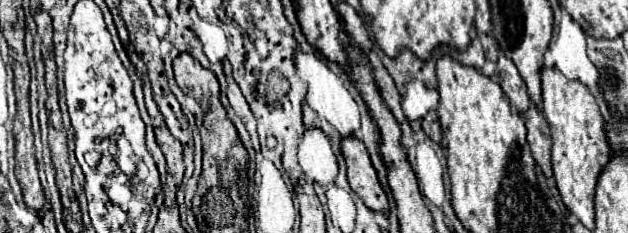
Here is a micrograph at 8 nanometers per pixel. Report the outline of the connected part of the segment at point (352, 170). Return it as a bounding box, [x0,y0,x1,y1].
[341,138,389,216]

